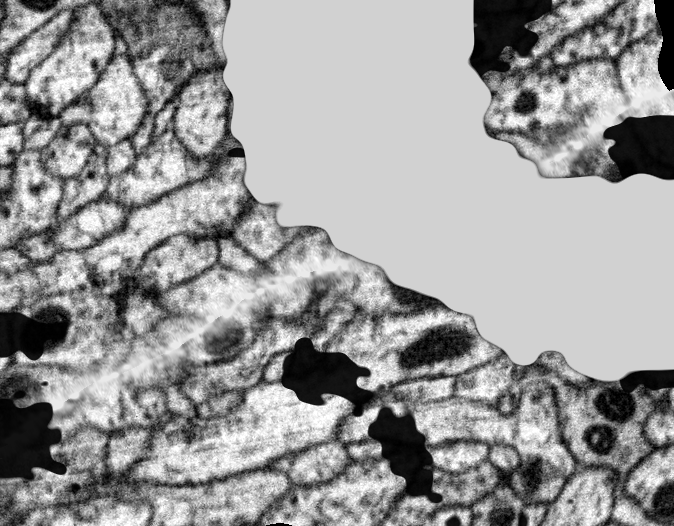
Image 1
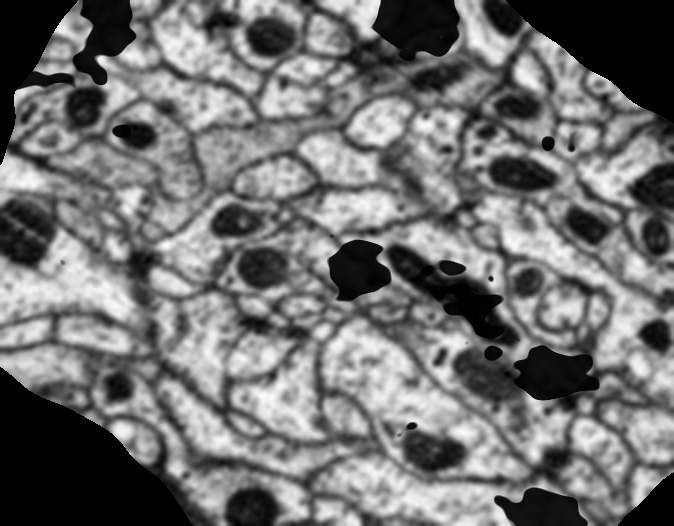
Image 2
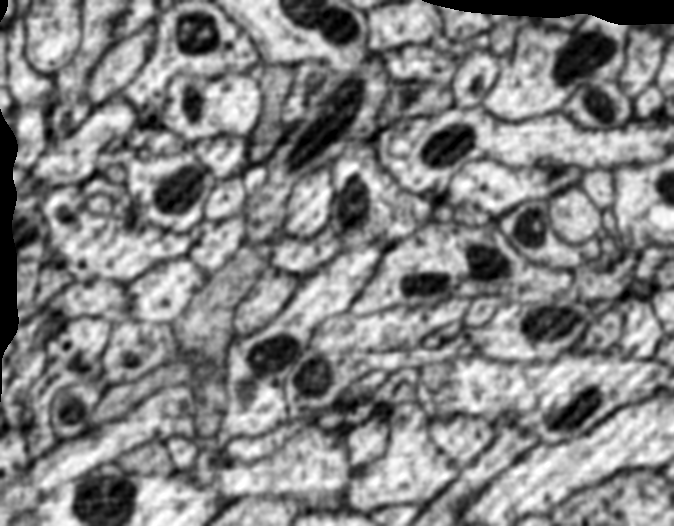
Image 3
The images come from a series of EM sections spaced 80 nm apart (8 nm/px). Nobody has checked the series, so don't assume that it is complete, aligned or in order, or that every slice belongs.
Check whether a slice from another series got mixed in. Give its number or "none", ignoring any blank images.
none

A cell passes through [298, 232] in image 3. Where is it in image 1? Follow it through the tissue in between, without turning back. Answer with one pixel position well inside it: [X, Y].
[201, 121]

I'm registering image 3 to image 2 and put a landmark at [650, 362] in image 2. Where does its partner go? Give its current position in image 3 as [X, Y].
[673, 208]

